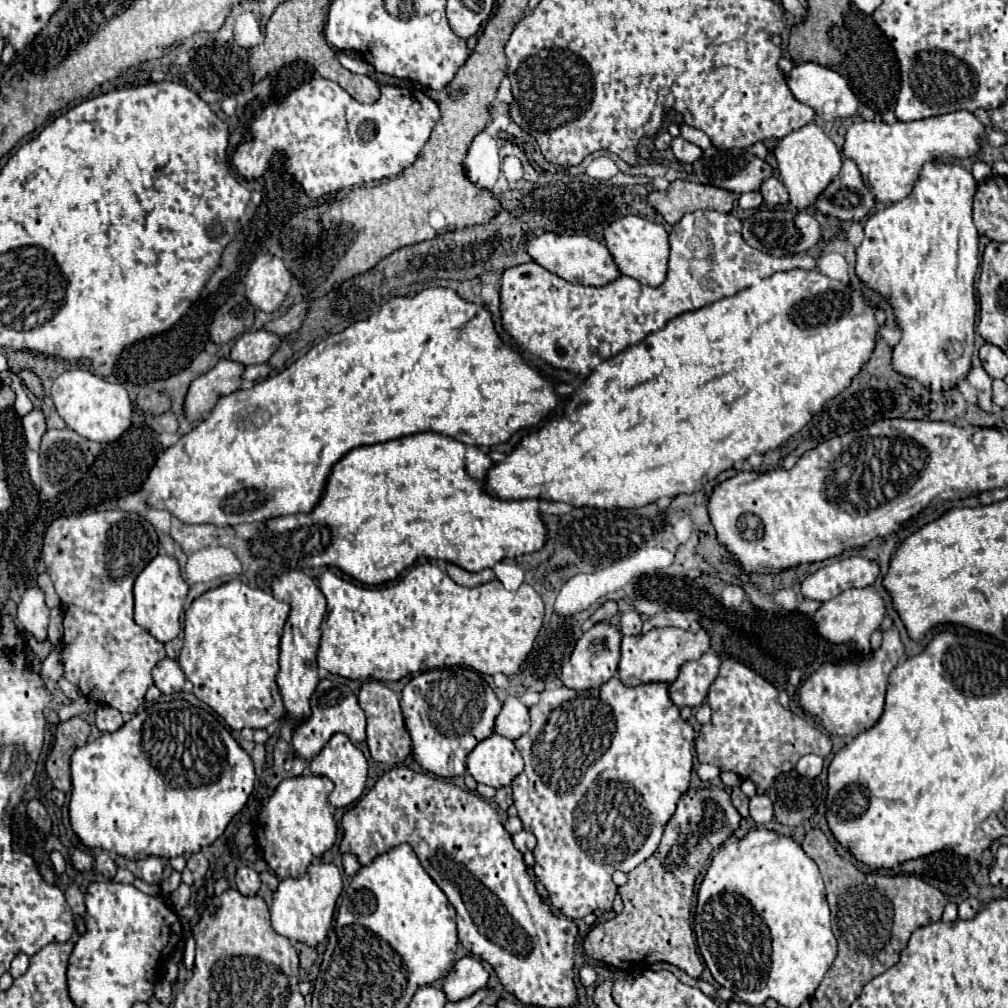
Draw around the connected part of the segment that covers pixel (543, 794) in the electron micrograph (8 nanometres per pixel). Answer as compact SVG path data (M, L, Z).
M611 677L601 687L585 689L585 691L573 691L567 687L545 689L541 693L539 703L529 707L529 713L531 713L531 729L515 741L517 751L525 759L525 769L521 775L517 775L513 779L511 789L513 789L513 805L517 807L517 815L523 821L523 829L531 831L537 837L537 845L533 849L533 855L535 855L533 873L545 885L545 889L551 893L549 895L551 905L557 907L569 919L583 919L585 915L595 913L595 911L609 911L613 905L613 899L617 895L617 887L611 881L611 875L615 871L629 873L631 869L635 869L639 863L643 863L645 859L649 859L655 853L655 849L659 847L661 835L663 835L663 827L675 811L677 799L689 787L691 769L693 769L693 751L691 749L693 749L695 729L685 719L681 719L681 709L669 699L669 683L647 683L647 685L627 687L619 677Z

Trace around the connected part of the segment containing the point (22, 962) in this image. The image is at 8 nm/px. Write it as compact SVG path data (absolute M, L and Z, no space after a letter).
M19 953L19 955L13 959L9 973L13 975L13 979L17 979L17 977L21 977L21 975L27 971L27 967L29 967L29 955Z

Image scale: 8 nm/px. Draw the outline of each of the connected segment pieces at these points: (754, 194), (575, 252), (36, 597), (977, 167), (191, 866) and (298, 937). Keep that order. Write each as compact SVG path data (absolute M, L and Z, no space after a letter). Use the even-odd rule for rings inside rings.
M751 191L751 193L739 195L739 201L737 201L737 203L739 203L741 209L755 209L755 207L761 205L761 201L763 201L761 193L759 193L759 191Z
M545 231L543 235L527 241L527 253L531 255L531 259L537 265L545 267L547 271L559 275L561 279L565 279L569 283L599 287L621 275L617 265L611 259L607 247L601 241L593 241L585 235L557 235L553 231Z
M31 587L25 591L19 607L17 607L17 619L21 627L31 633L39 643L47 641L47 621L49 621L49 609L43 601L43 591L39 587Z
M980 161L973 164L971 172L977 183L992 176L991 167L988 164Z
M193 853L189 859L187 859L187 869L193 873L193 879L199 881L205 877L207 869L209 869L209 861L203 853Z
M313 863L309 865L305 877L283 879L277 891L273 893L273 903L271 903L273 929L291 941L303 941L309 947L315 947L327 937L327 931L333 923L337 897L341 895L341 891L343 891L341 871L333 863Z

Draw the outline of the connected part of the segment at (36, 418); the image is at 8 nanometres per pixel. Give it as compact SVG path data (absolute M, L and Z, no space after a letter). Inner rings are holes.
M33 409L29 415L23 417L23 433L25 433L27 445L29 445L33 451L39 451L41 437L45 435L45 431L47 431L45 419L43 419L43 413L41 413L39 409Z

